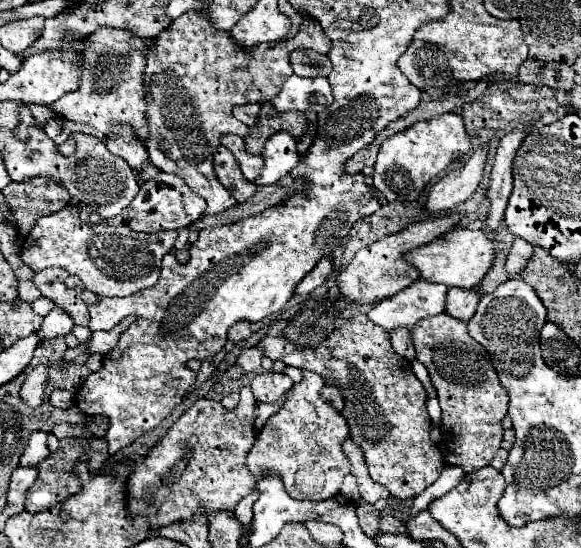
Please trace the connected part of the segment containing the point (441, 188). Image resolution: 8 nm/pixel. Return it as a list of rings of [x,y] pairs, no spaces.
[[[483,146],[463,162],[457,170],[441,178],[429,192],[427,210],[429,212],[449,212],[455,206],[463,204],[481,184],[483,170],[489,158],[489,146]]]

